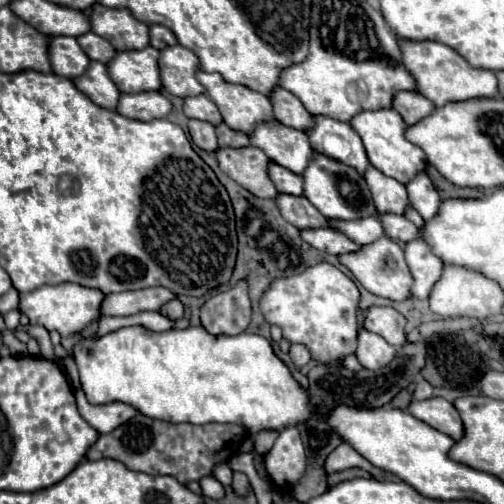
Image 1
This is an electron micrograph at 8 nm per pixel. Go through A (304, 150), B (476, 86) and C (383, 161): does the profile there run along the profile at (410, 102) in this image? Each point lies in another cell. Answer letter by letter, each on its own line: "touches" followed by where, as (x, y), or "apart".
A: apart
B: touches (425, 97)
C: touches (400, 116)

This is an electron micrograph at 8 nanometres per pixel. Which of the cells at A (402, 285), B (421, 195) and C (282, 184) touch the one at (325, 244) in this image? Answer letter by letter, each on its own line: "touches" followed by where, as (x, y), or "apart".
A: touches (349, 251)
B: apart
C: apart

